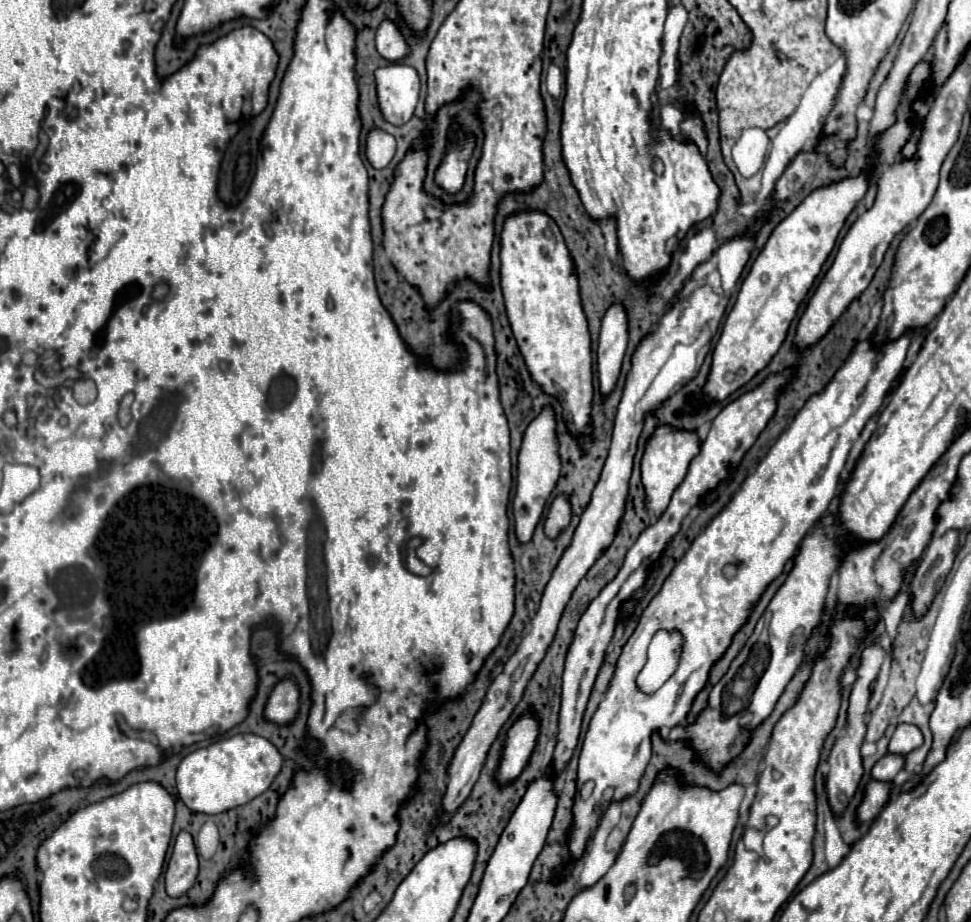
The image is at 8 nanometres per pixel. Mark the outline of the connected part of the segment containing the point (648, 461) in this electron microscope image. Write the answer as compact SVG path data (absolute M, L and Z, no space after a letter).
M665 425L665 429L657 429L657 433L651 437L649 445L645 447L645 455L641 459L641 479L645 485L647 493L647 509L653 511L655 515L661 515L675 489L683 483L687 475L687 467L691 459L699 453L699 439L695 433L685 433L685 431L675 431Z

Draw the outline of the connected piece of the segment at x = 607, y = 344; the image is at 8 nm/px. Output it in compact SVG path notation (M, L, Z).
M613 303L603 317L599 333L599 349L597 349L599 391L603 397L607 397L615 389L627 343L629 343L627 309L621 303Z

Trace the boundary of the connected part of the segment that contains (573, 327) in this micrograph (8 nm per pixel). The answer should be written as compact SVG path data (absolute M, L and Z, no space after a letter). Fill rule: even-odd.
M519 211L505 219L501 231L501 291L505 297L507 317L529 367L533 381L549 395L555 395L563 405L563 417L571 433L589 433L589 411L593 399L593 371L591 371L591 335L587 317L581 307L579 281L573 257L555 223L543 211Z

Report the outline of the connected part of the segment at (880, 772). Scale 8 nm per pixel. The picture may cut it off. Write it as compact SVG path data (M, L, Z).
M885 755L883 759L879 759L875 763L875 767L871 769L871 777L875 781L883 781L883 783L891 783L893 777L903 769L903 757L893 757L893 755Z

